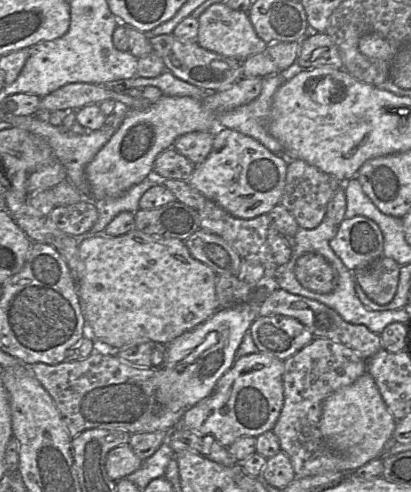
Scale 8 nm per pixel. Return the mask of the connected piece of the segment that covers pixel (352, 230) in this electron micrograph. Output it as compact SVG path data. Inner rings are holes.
M355 216L344 220L338 227L337 234L330 241L334 253L350 271L365 269L372 260L383 256L384 238L379 226L364 216Z

